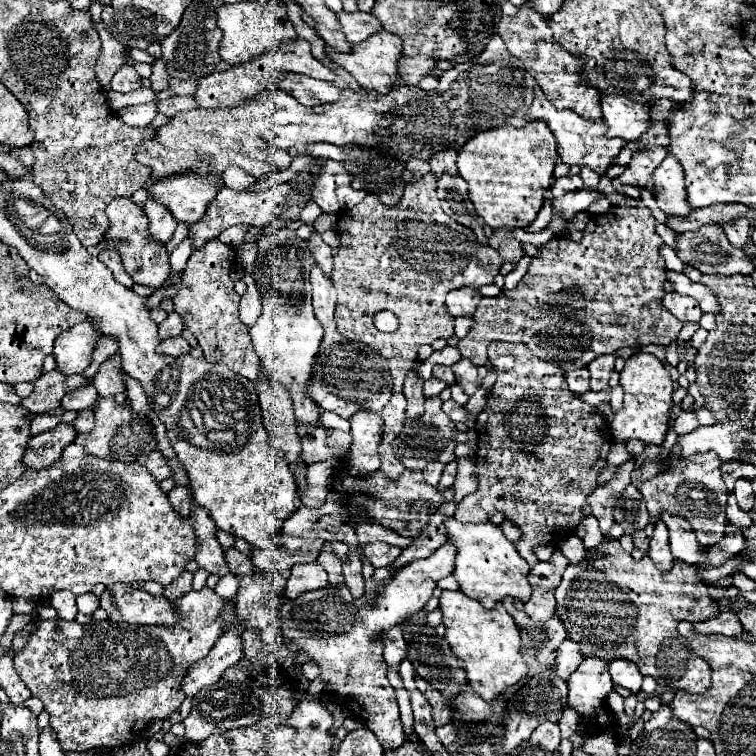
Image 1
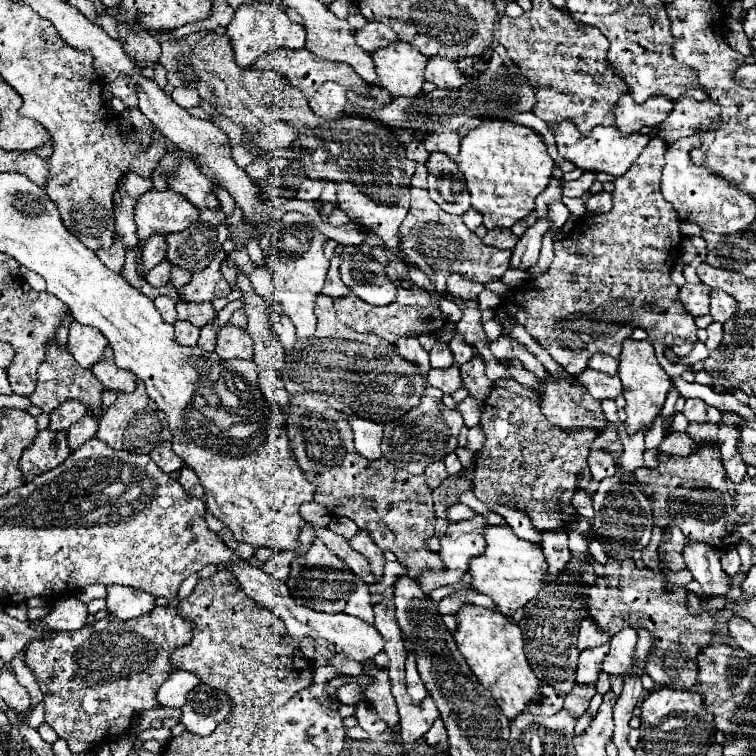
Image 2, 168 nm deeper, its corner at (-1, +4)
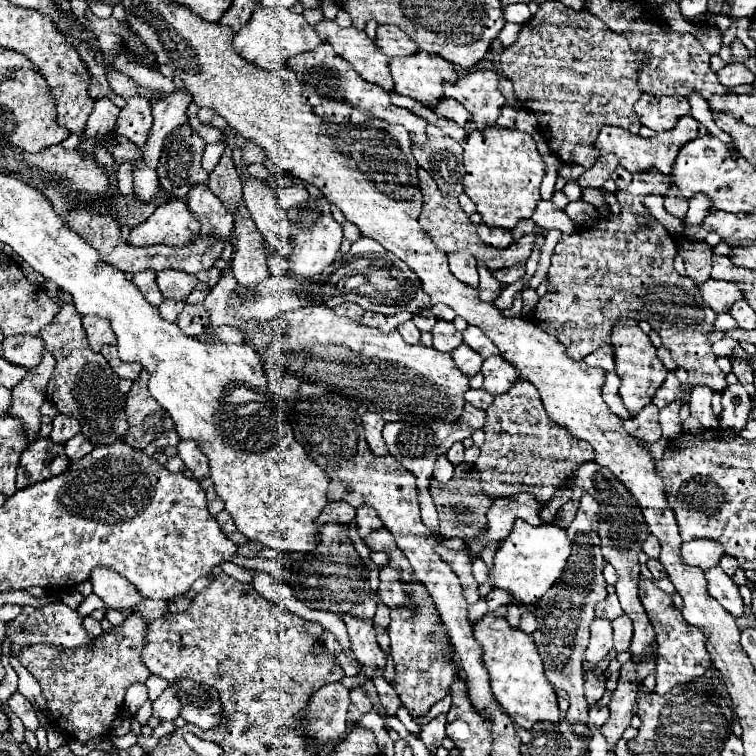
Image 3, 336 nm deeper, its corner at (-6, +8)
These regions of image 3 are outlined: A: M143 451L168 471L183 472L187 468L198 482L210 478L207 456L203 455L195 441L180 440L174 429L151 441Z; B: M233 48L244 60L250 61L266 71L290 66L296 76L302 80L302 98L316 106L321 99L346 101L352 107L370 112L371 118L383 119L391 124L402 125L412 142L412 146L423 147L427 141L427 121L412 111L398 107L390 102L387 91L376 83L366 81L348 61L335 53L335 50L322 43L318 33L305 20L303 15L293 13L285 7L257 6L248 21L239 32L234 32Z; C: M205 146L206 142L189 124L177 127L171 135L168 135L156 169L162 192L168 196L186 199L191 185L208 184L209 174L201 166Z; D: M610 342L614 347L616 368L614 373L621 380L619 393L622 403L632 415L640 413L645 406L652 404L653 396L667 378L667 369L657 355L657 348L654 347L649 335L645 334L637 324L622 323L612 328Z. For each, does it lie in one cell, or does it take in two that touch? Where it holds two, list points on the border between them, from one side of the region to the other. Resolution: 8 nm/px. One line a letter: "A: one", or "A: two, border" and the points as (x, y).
A: two, border (179, 439), (176, 446), (177, 453), (186, 467)
B: two, border (322, 43), (293, 56), (287, 62), (289, 64)
C: one
D: one

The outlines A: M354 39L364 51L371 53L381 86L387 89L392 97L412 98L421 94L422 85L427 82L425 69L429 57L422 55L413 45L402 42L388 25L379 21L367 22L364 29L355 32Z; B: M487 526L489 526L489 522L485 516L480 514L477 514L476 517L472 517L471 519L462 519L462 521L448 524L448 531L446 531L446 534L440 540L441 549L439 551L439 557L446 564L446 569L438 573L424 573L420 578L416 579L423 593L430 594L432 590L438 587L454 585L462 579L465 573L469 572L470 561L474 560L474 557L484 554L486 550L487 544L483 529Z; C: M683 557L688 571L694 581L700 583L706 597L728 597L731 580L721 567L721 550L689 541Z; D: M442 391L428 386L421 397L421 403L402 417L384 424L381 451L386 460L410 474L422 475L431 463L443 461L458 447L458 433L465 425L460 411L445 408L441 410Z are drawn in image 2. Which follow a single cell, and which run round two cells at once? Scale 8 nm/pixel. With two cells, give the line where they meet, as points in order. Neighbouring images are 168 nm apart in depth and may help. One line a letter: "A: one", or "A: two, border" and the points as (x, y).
A: two, border (400, 40), (397, 43), (380, 47), (371, 54)
B: one
C: one
D: one

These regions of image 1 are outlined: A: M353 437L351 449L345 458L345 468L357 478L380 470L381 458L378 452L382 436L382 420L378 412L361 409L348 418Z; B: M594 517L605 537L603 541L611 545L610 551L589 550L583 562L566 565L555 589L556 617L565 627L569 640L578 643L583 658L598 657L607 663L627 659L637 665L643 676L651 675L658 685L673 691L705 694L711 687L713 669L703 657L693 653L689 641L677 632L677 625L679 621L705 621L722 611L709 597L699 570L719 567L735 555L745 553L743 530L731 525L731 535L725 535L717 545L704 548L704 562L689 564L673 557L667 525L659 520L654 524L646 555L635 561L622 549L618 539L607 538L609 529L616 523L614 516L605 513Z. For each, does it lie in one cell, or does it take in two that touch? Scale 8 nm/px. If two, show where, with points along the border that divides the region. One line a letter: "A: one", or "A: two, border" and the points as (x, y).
A: one
B: two, border (645, 555), (661, 570), (668, 570), (674, 558)

